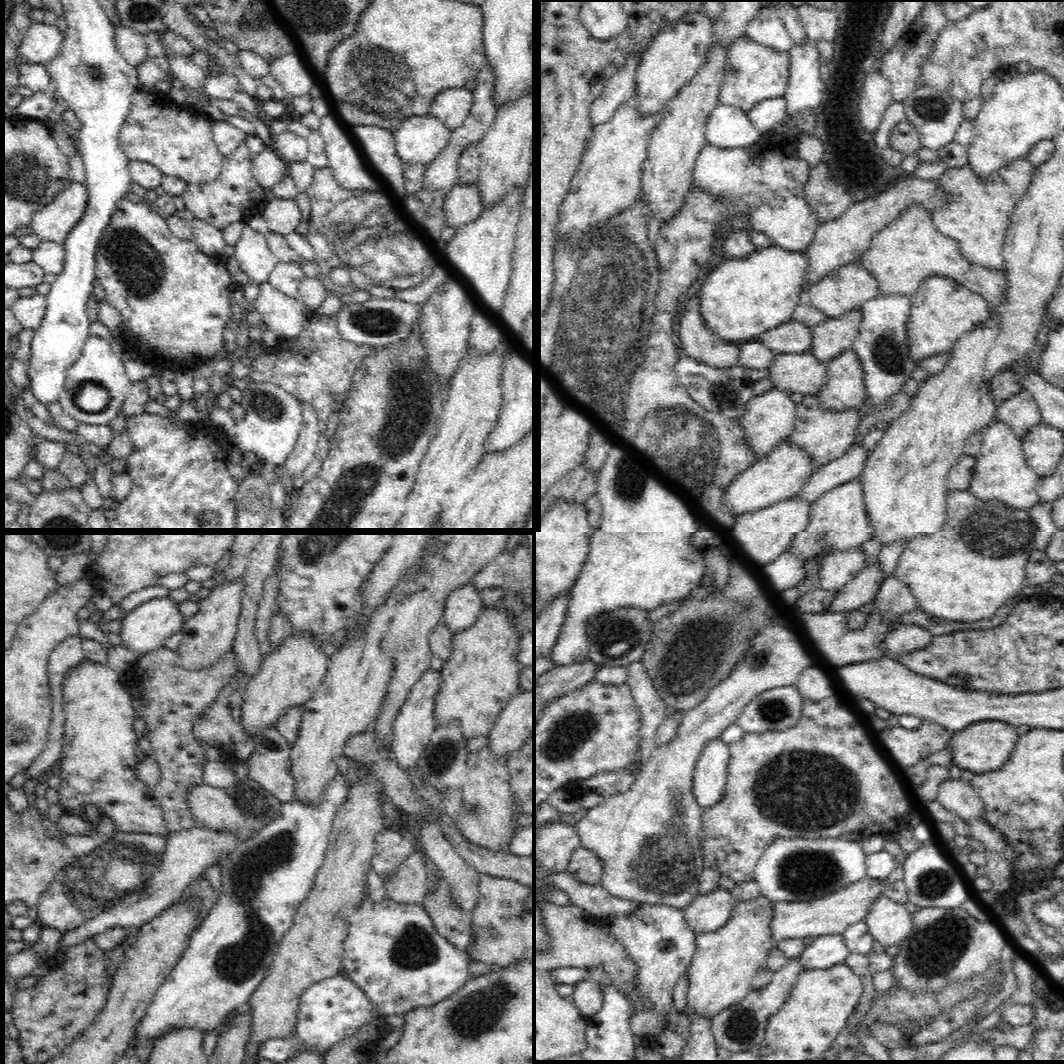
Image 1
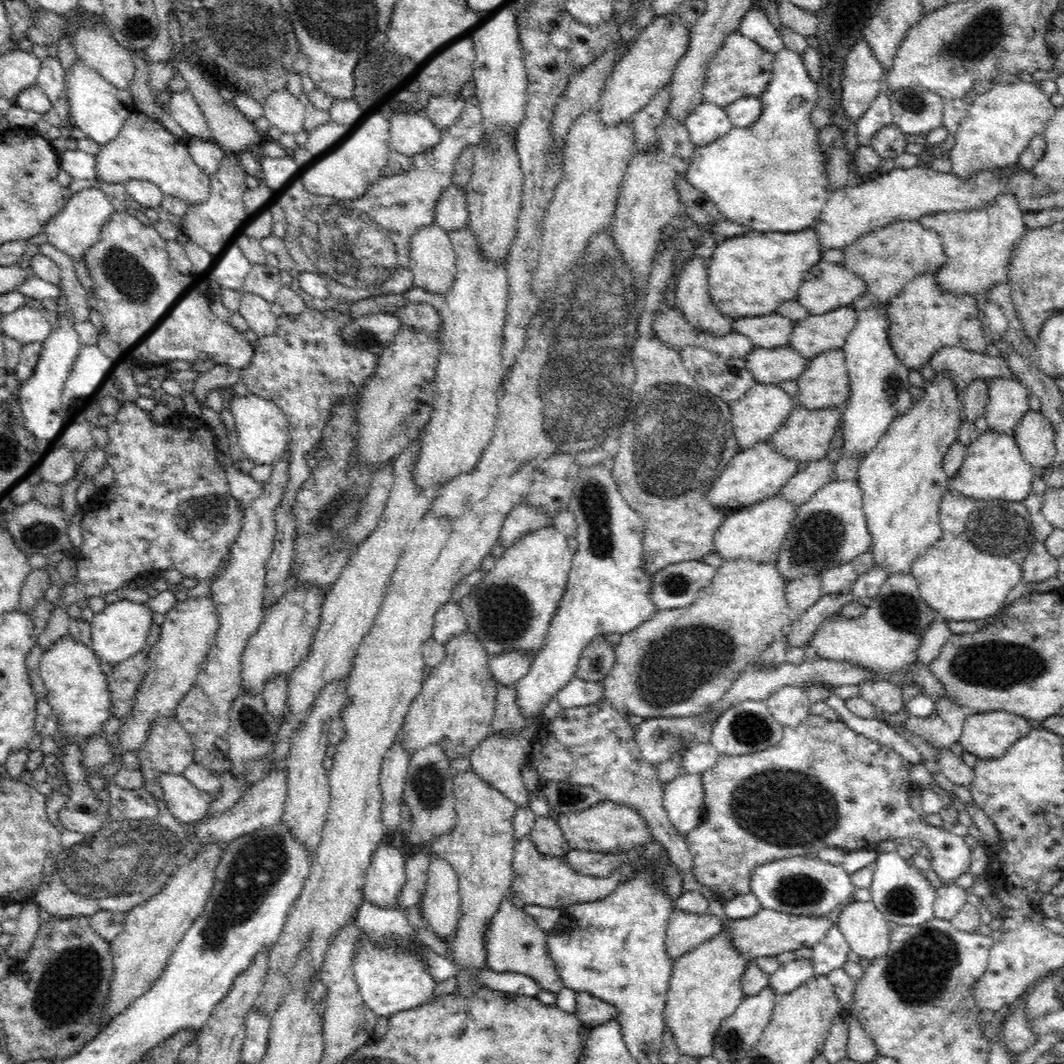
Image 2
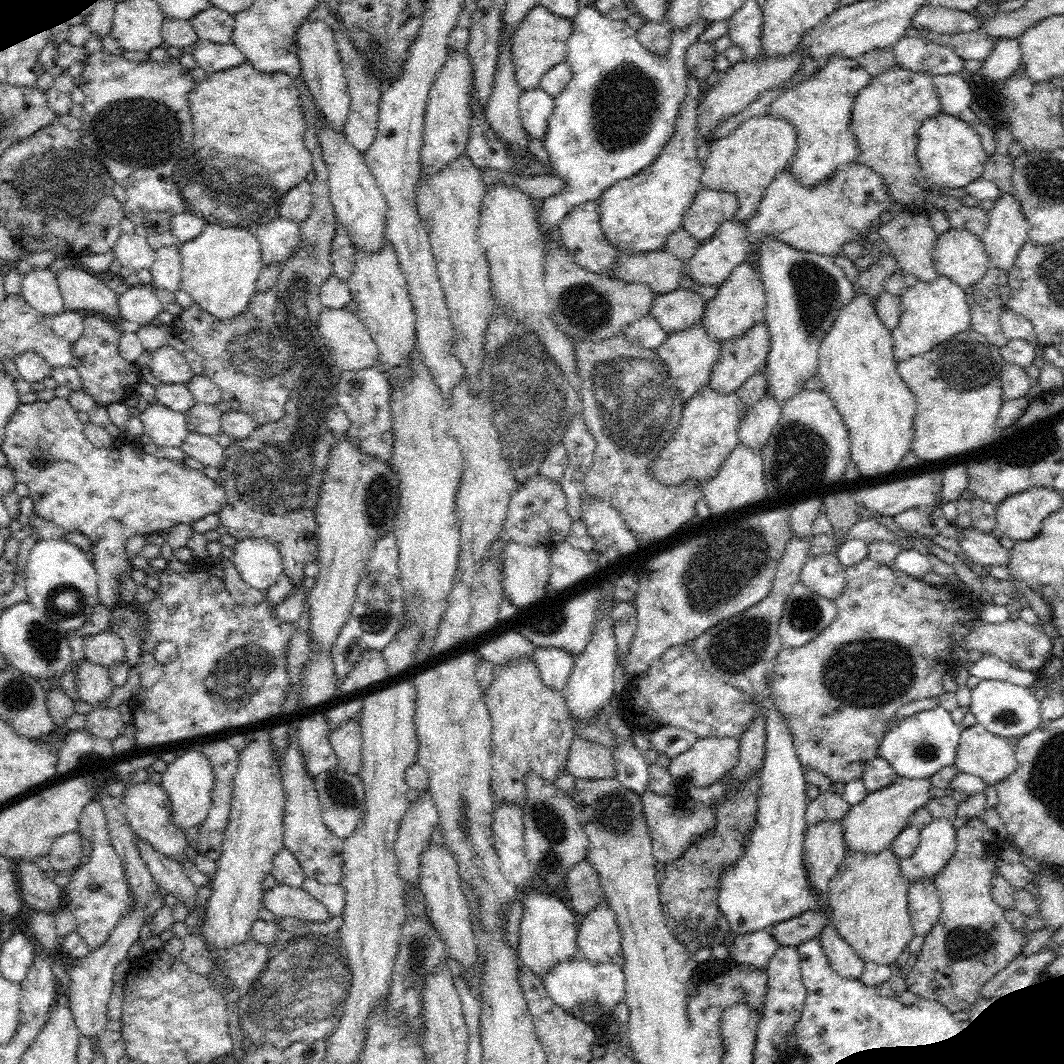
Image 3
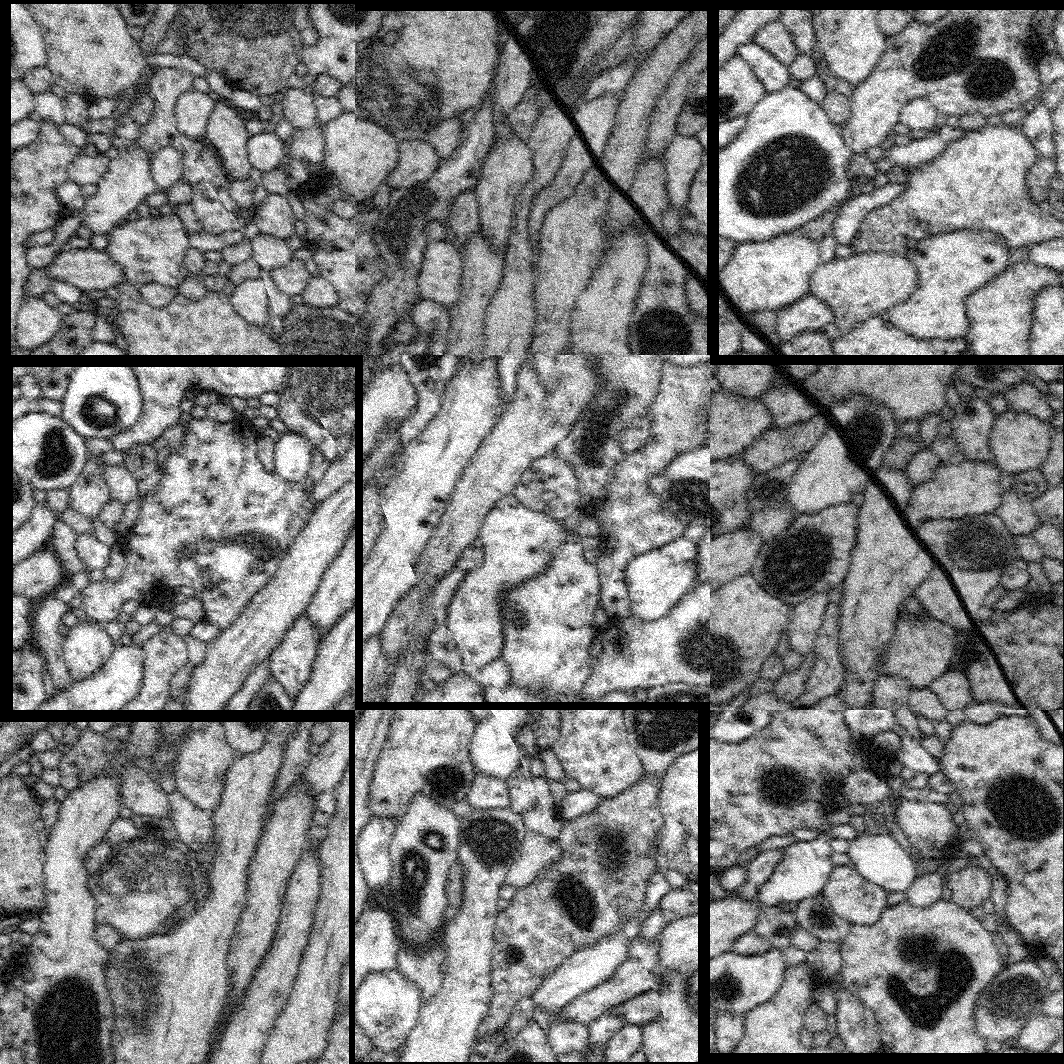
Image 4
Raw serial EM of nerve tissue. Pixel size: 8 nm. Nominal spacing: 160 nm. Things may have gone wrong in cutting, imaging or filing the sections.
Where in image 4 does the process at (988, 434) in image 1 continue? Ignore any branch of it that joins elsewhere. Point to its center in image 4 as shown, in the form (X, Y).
(967, 489)

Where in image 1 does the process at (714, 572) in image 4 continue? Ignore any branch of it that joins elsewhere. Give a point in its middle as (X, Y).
(759, 535)

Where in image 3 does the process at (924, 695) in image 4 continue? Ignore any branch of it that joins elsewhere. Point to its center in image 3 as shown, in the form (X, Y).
(983, 548)

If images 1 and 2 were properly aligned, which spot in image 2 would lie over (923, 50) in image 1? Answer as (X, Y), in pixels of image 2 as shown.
(913, 41)

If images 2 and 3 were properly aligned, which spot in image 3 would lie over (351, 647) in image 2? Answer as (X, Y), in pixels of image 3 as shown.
(409, 693)

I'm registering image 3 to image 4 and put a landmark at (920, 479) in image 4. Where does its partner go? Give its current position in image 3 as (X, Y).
(884, 327)

